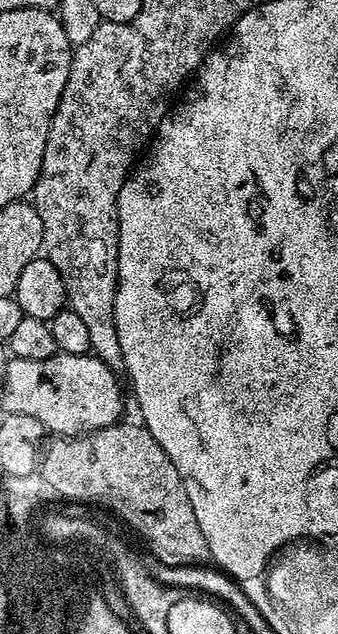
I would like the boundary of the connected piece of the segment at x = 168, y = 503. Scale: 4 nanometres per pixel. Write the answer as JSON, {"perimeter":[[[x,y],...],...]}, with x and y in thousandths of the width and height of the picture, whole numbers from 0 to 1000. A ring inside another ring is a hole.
{"perimeter":[[[367,667],[249,688],[145,692],[112,738],[142,744],[142,757],[189,776],[180,790],[287,795],[334,808],[438,856],[441,868],[479,888],[536,899],[604,893],[621,883],[621,861],[609,861],[598,830],[586,830],[574,798],[562,798],[562,779],[550,779],[527,741],[515,741],[515,729],[503,729],[491,710],[467,703],[456,685],[423,667]],[[367,719],[391,719],[391,732],[367,732]]]}

